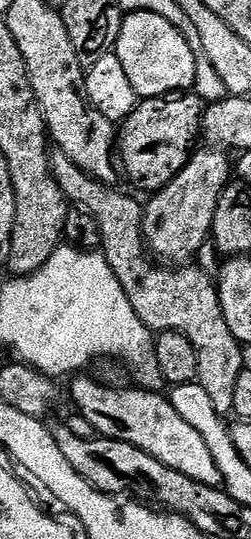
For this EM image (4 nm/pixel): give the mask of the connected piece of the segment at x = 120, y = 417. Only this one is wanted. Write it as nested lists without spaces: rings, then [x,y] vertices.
[[[87,373],[76,374],[70,383],[74,410],[85,417],[89,425],[93,425],[96,436],[128,442],[150,457],[155,457],[169,470],[176,470],[202,485],[219,487],[222,484],[223,478],[221,473],[217,473],[209,445],[205,445],[205,440],[197,434],[197,429],[192,429],[189,421],[184,421],[181,413],[173,409],[166,394],[155,389],[140,389],[138,386],[106,387],[105,384],[90,379]]]

